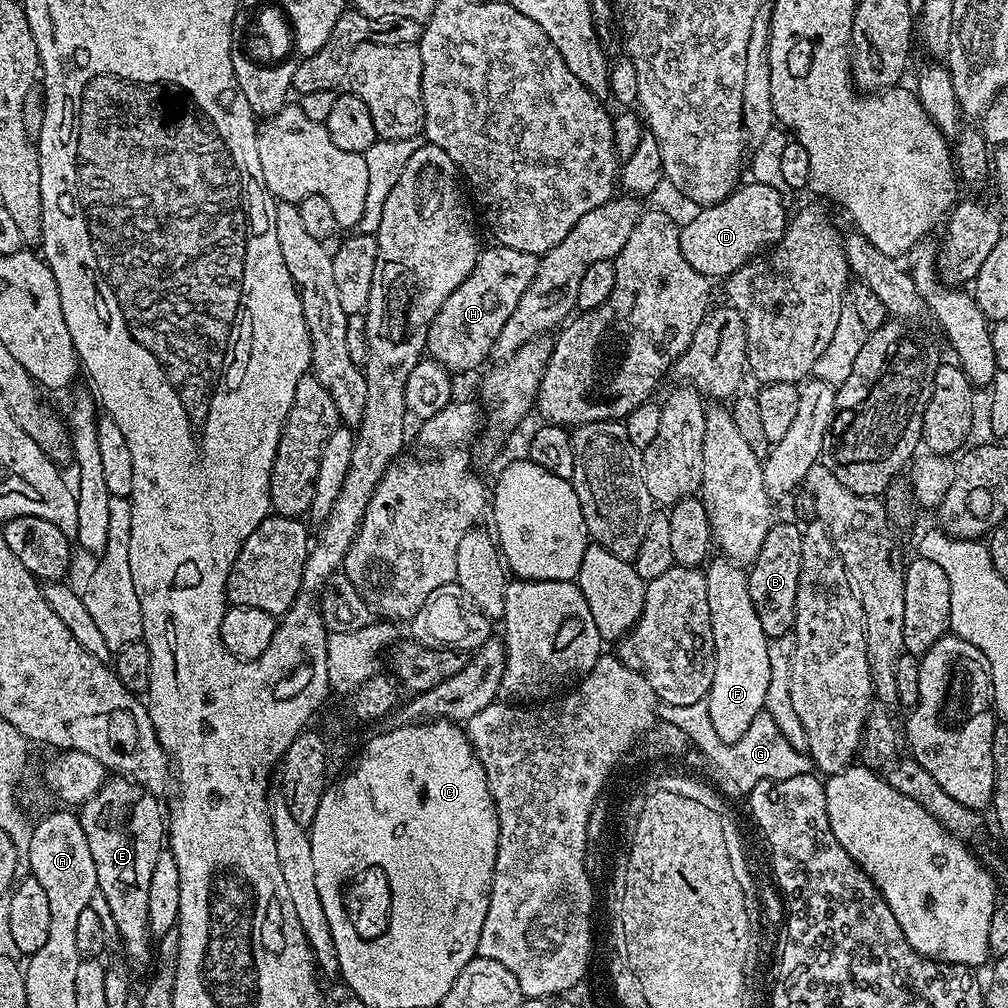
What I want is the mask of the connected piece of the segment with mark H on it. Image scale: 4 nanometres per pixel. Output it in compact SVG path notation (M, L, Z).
M503 246L491 247L485 247L481 251L478 262L474 270L470 270L466 282L462 282L462 286L458 286L458 290L454 290L454 294L450 294L446 302L442 302L442 310L438 310L434 322L428 327L427 355L453 374L468 372L471 368L478 367L484 359L489 359L498 334L502 334L502 326L506 326L506 318L514 314L514 306L518 306L518 298L526 294L526 286L530 286L536 273L538 257L534 254Z

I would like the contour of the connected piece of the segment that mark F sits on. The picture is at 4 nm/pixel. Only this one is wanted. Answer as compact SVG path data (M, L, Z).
M720 554L706 564L706 598L710 598L710 626L714 630L714 682L708 691L708 713L718 738L726 743L742 738L754 718L764 712L766 690L770 690L770 637L758 622L750 602L748 573L735 560Z

